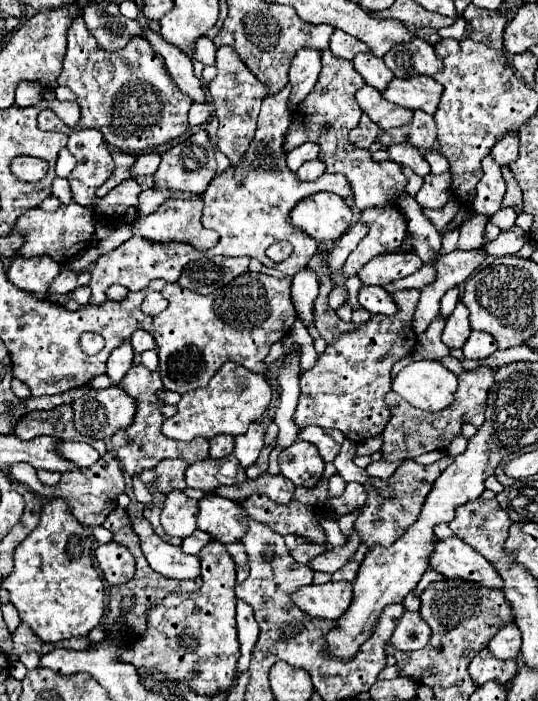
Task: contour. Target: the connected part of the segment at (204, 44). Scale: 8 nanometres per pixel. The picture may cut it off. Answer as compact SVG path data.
M202 36L202 38L196 42L196 48L194 48L192 58L194 58L194 60L200 60L202 64L214 64L214 56L216 56L216 46L214 46L214 42L208 40L206 36Z

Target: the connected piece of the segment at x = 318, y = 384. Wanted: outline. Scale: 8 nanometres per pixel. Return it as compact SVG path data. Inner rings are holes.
M409 288L394 292L398 312L394 316L372 316L354 332L342 334L332 342L318 358L316 366L300 376L300 400L294 414L298 426L316 424L324 430L338 428L344 436L360 444L378 436L390 420L390 410L384 404L384 396L390 392L392 366L408 356L416 344L416 332L412 330L412 316L418 304L420 292Z

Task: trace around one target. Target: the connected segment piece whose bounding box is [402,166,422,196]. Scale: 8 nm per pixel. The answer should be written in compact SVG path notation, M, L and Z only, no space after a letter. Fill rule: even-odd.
M404 166L404 168L402 168L402 172L404 172L404 176L408 178L406 192L408 192L410 196L414 196L414 194L420 190L420 186L422 186L422 178L420 178L418 174L414 174L412 170L408 170L408 166Z

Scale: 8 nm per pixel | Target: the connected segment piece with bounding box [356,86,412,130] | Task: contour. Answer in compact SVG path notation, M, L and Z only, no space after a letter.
M364 86L356 92L356 102L362 108L368 118L378 124L378 128L388 130L388 128L400 128L412 120L412 112L388 102L382 92L378 92L372 86Z

